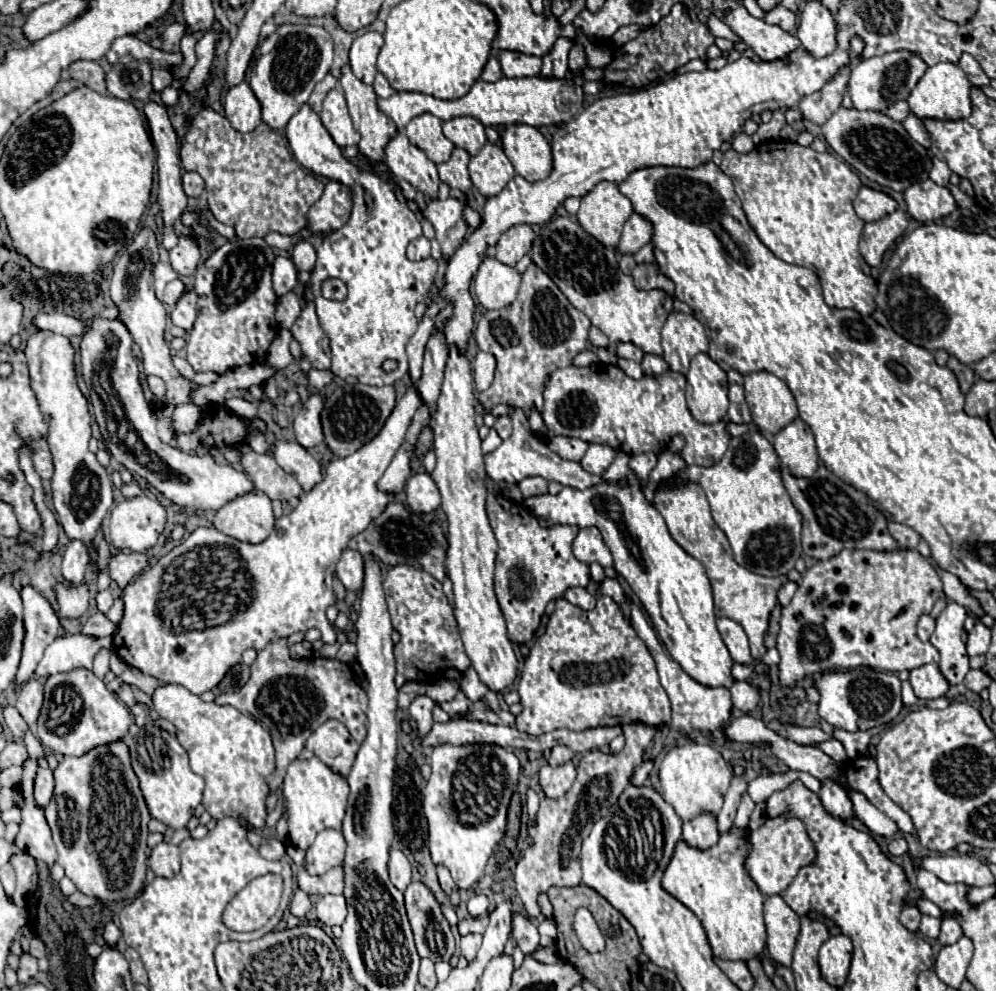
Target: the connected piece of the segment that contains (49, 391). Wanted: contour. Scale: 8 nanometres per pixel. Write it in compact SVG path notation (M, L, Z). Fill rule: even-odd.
M38 330L28 338L26 358L30 370L30 386L38 398L38 406L48 422L48 446L54 456L52 496L66 536L84 540L92 546L92 538L100 530L106 512L112 508L112 478L106 468L88 450L92 438L92 414L88 400L78 388L74 370L74 346L66 336Z

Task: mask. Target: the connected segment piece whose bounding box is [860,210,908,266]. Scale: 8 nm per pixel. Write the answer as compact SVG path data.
M896 210L880 220L866 222L860 236L860 252L870 266L880 266L884 252L892 247L898 236L908 228L906 212Z

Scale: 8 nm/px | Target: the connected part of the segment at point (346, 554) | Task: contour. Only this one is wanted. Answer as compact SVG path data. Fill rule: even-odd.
M344 550L336 564L336 576L346 590L360 590L364 584L364 558L356 550Z

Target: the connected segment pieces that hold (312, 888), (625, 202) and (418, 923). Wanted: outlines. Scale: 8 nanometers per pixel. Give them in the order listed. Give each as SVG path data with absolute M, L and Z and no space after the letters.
M336 866L334 870L322 874L322 876L310 876L310 874L306 874L306 870L300 868L296 874L296 882L306 894L316 894L316 896L342 894L342 890L344 890L342 866Z
M600 182L582 198L578 222L588 234L612 248L620 242L624 222L632 212L632 202L618 190L616 182Z
M412 882L404 898L420 958L430 958L432 962L450 960L454 954L454 936L434 894L422 882Z

